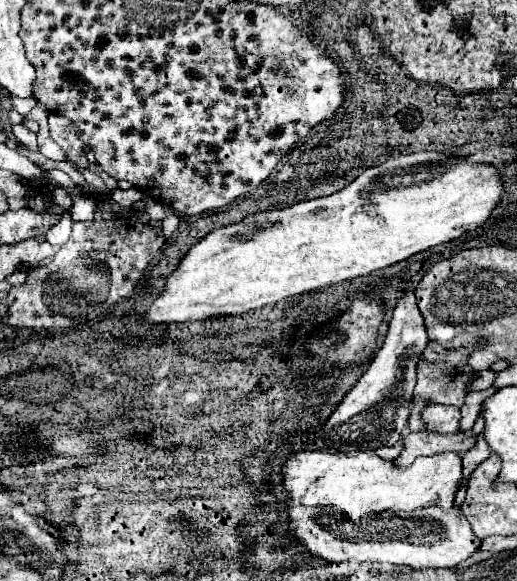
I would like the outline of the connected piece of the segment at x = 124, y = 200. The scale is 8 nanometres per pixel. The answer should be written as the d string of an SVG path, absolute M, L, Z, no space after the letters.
M116 188L114 192L112 192L112 198L120 204L120 206L132 206L132 202L134 200L140 200L144 194L138 190L138 188L130 188L130 190L120 190L120 188Z

